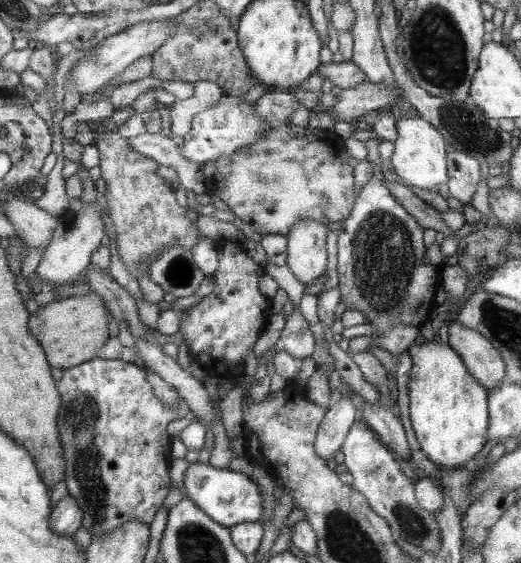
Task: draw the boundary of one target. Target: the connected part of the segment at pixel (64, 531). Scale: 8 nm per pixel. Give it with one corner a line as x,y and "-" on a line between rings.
67,494
62,497
52,511
49,518
49,527
53,528
58,536
73,536
80,527
83,527
84,511
78,500

